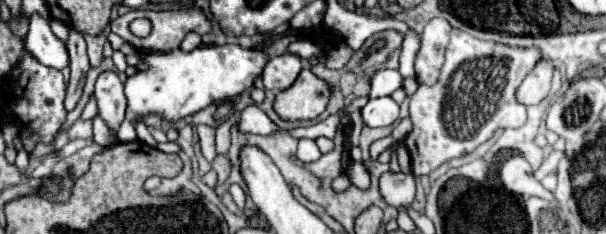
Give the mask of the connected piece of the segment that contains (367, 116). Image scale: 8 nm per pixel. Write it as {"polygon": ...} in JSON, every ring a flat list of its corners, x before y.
{"polygon":[[383,96,369,100,367,106,361,110,363,124,369,128,385,128,399,120,399,106,393,102,393,98]]}

